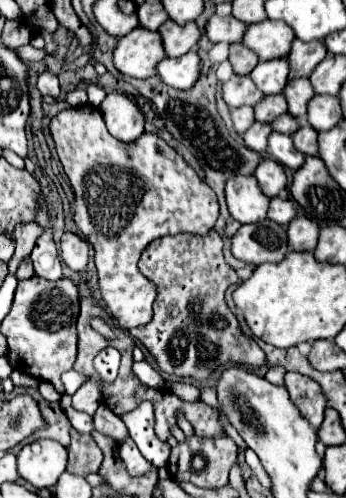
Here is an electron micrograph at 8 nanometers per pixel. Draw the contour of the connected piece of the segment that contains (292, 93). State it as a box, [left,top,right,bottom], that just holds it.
[282,77,314,123]

